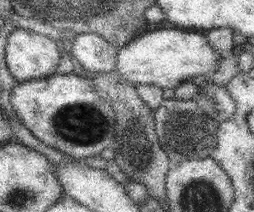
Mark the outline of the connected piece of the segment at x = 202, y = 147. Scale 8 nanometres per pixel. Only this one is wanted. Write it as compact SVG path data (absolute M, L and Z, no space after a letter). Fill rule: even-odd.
M164 99L154 111L154 121L158 141L173 167L184 160L209 158L216 149L219 123L207 116L204 108L195 100Z

